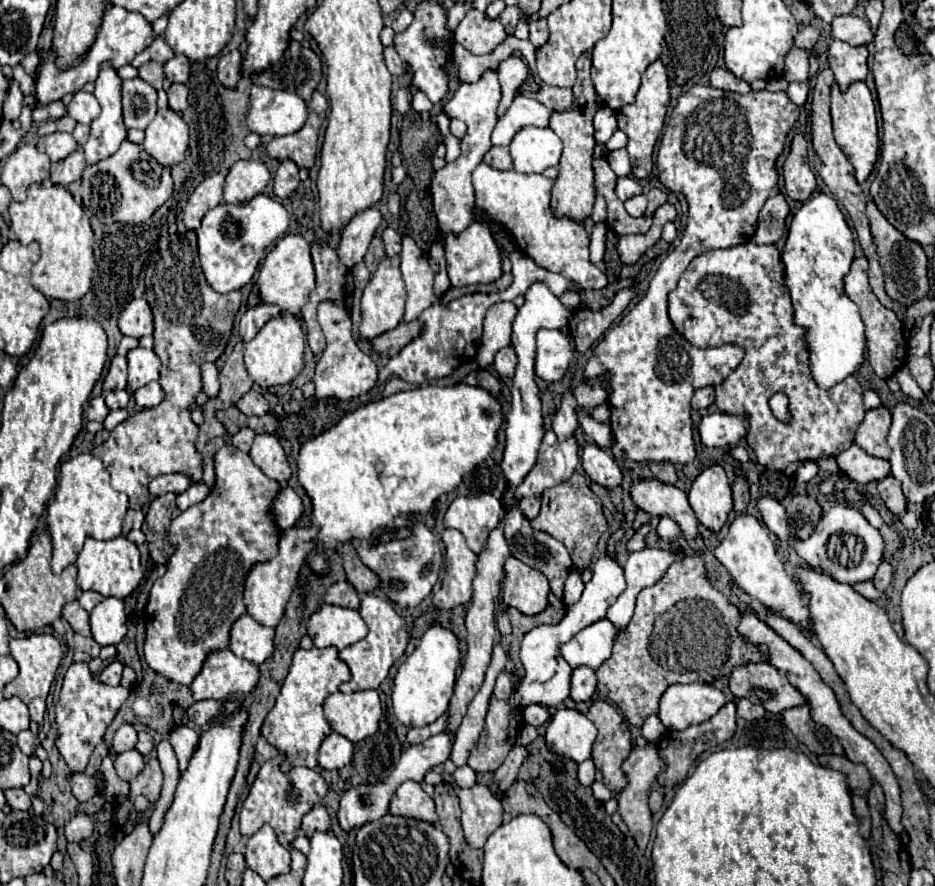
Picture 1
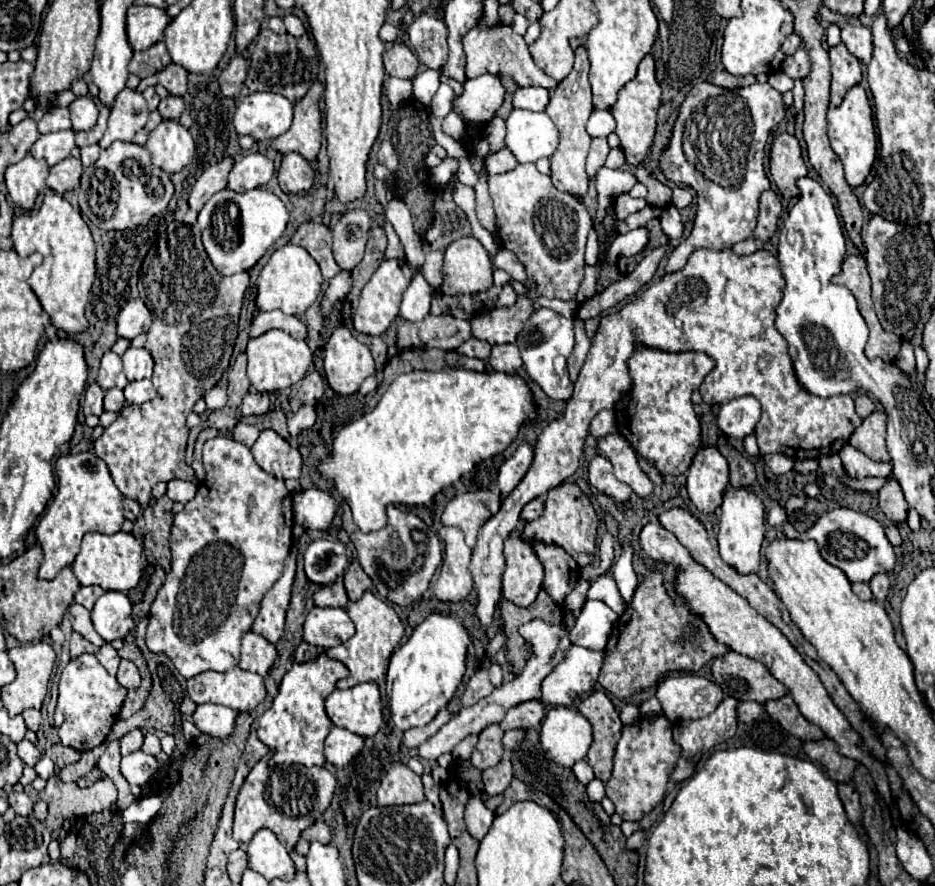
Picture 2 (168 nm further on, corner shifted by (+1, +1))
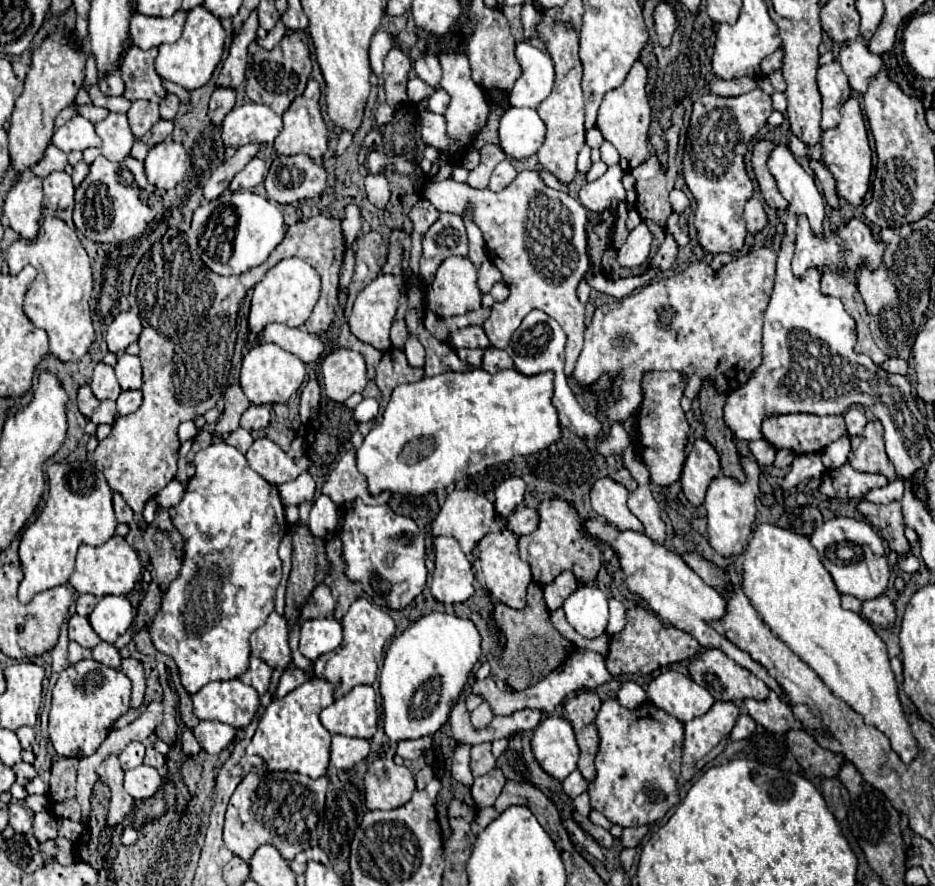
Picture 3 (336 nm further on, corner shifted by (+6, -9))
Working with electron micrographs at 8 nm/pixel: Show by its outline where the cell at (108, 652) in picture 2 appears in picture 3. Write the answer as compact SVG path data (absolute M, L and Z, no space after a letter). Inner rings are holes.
M100 642L96 648L92 648L92 654L94 654L94 660L100 662L100 664L106 664L110 668L120 668L120 650L110 644L110 642Z

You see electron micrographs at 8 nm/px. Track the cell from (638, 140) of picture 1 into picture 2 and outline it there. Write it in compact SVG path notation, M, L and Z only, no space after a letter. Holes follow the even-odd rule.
M647 54L639 64L639 72L637 72L635 80L631 80L631 84L623 86L623 92L619 92L617 104L611 108L611 114L617 120L615 132L621 138L621 148L623 148L625 158L631 166L639 166L649 154L649 148L651 148L653 136L655 136L659 106L661 106L661 86L655 76L653 56Z

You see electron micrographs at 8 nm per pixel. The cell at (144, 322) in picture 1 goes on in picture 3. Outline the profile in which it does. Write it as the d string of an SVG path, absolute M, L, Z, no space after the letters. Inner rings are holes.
M136 310L118 314L106 332L108 350L114 354L122 354L132 342L138 340L140 332L142 332L142 326L140 326L140 316Z

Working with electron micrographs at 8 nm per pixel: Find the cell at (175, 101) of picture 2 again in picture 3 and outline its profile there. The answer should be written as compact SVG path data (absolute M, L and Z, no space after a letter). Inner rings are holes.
M158 120L158 122L152 126L152 130L148 130L140 140L142 140L148 148L154 148L156 144L164 142L164 140L172 134L172 130L174 130L174 124L172 124L170 120Z

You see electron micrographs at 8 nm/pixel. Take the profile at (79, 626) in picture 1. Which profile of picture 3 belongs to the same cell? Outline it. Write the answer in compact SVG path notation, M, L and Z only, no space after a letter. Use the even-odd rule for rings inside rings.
M74 614L68 620L68 634L70 634L70 640L78 642L84 648L94 648L100 642L100 636L92 630L92 626L90 626L86 616Z

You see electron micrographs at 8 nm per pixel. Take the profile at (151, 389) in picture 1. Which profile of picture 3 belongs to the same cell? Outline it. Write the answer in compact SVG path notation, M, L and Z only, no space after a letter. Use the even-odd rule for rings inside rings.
M126 390L116 400L116 408L118 408L120 416L136 412L140 408L140 404L142 404L142 392L140 390Z

